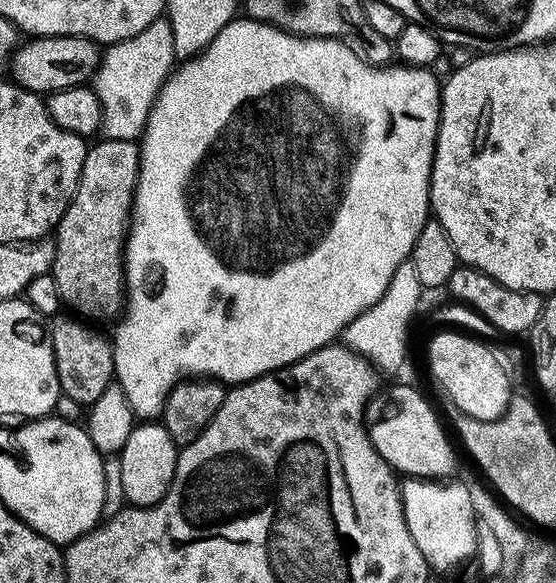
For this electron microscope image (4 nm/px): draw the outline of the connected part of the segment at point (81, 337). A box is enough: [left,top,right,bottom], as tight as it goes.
[49,314,114,407]

